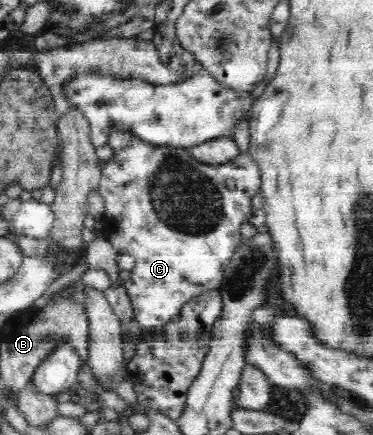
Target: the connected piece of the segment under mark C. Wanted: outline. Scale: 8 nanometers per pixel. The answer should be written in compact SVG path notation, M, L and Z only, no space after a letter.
M124 131L112 132L107 144L114 155L104 165L99 181L98 191L105 203L102 237L119 253L136 258L131 276L122 286L129 295L139 327L160 328L180 313L190 299L221 286L227 265L242 239L242 226L254 210L252 197L260 192L260 168L248 152L224 165L207 165L194 159L188 148L155 146Z

